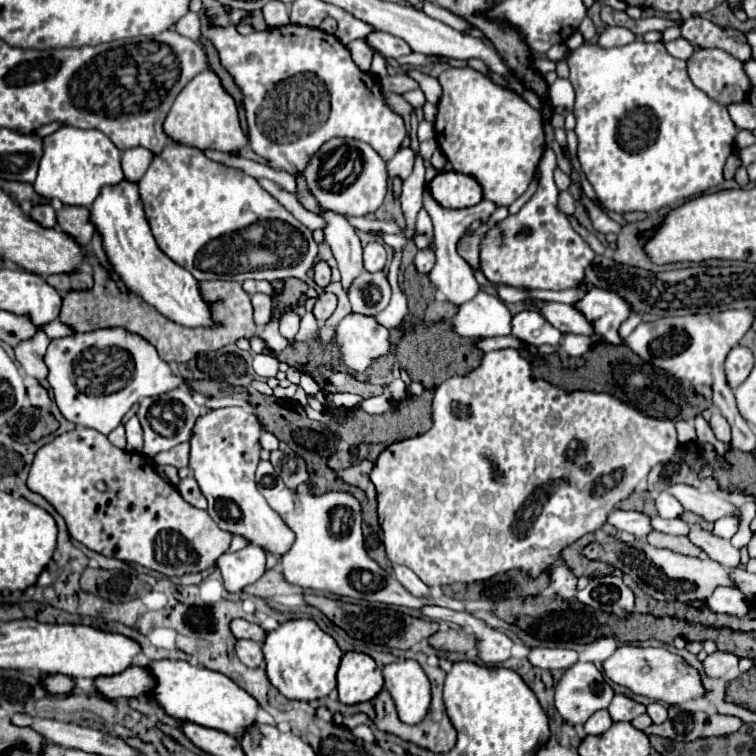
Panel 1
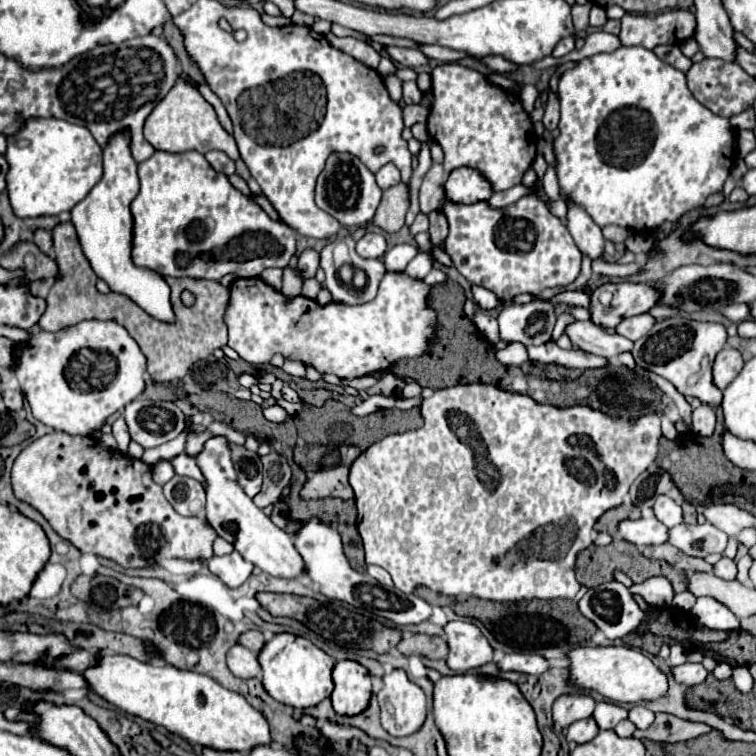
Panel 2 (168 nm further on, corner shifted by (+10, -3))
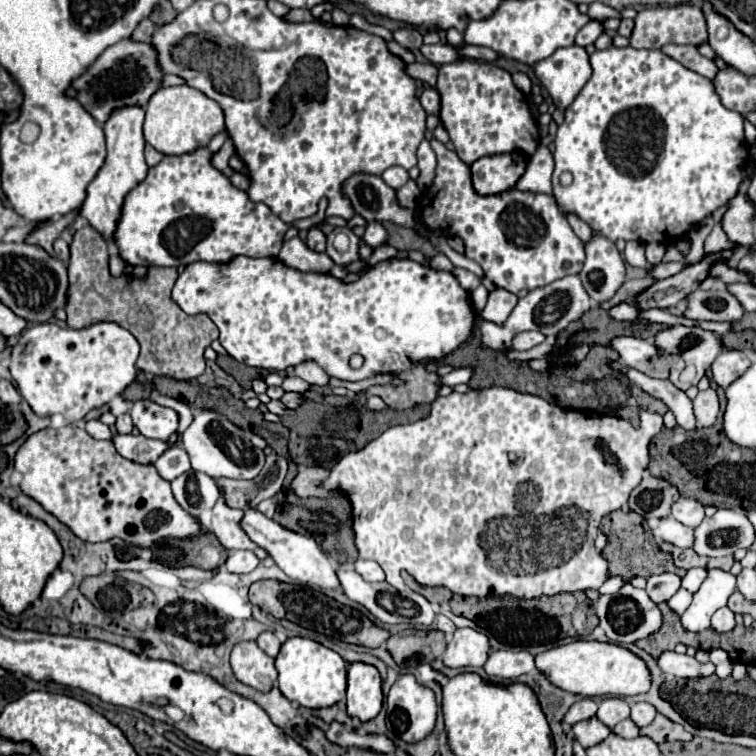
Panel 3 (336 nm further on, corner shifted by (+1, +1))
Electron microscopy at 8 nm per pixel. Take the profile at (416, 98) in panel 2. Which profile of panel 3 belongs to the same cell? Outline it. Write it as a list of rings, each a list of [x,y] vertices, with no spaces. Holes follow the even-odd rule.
[[[426,89],[420,97],[422,107],[426,109],[428,115],[438,115],[440,113],[440,95],[436,89]]]

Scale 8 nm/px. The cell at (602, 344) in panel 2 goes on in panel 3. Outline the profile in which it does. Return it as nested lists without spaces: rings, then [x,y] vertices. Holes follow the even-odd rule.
[[[616,337],[610,347],[620,353],[622,361],[628,367],[642,371],[648,377],[668,379],[668,369],[660,361],[658,349],[648,339],[642,339],[642,337]]]

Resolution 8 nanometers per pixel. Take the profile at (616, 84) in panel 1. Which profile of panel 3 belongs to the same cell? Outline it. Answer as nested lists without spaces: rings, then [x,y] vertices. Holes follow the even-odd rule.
[[[610,47],[606,51],[594,51],[590,55],[590,65],[592,65],[592,77],[582,87],[582,91],[578,93],[574,103],[566,109],[564,123],[558,127],[556,139],[554,139],[556,167],[554,167],[554,175],[552,175],[552,191],[558,201],[558,207],[562,213],[574,213],[578,219],[586,221],[598,235],[602,235],[610,241],[636,239],[636,241],[644,241],[644,243],[662,243],[662,245],[670,247],[670,243],[676,243],[678,239],[688,235],[704,217],[712,215],[718,207],[726,205],[736,195],[736,189],[744,179],[744,169],[748,163],[748,143],[744,139],[744,119],[740,113],[730,111],[722,105],[720,95],[716,93],[714,83],[710,79],[686,69],[672,57],[664,55],[660,49]],[[564,171],[570,171],[574,177],[572,185],[568,185],[568,187],[560,185],[560,175]]]

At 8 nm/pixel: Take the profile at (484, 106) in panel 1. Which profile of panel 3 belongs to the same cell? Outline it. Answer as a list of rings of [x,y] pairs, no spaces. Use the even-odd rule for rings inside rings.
[[[462,59],[440,67],[436,91],[442,99],[440,121],[464,163],[470,165],[486,155],[512,151],[522,151],[524,155],[532,157],[540,143],[538,125],[530,113],[526,95],[516,89],[508,71],[486,61]]]

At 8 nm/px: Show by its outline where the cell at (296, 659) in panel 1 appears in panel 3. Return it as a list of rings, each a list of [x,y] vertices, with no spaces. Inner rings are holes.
[[[304,637],[288,639],[278,657],[276,669],[280,673],[280,691],[288,701],[294,701],[302,707],[324,709],[336,705],[346,695],[346,661],[332,649]]]

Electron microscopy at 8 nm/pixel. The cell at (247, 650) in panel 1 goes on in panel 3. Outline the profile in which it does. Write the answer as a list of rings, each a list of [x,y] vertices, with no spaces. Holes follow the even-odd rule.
[[[256,641],[236,643],[230,653],[230,665],[240,683],[260,693],[268,693],[276,685],[278,671],[274,667],[274,659],[268,657]]]

